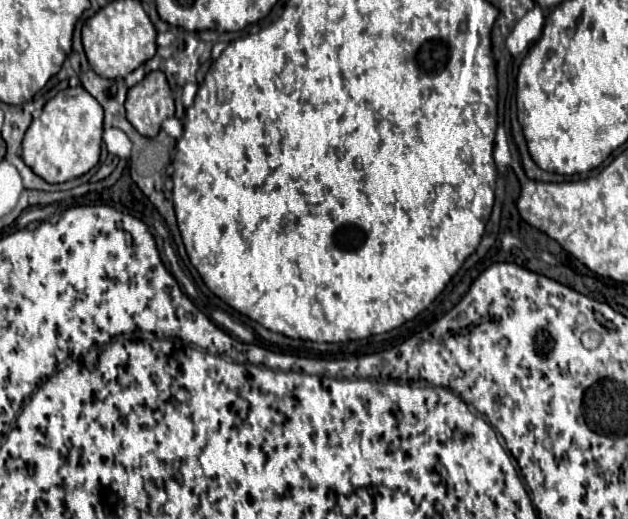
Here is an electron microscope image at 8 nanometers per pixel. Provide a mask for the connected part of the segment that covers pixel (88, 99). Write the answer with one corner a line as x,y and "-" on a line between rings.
67,88
53,96
39,118
31,122
23,138
23,162
45,182
67,182
87,174
101,154
103,110
101,104
83,88

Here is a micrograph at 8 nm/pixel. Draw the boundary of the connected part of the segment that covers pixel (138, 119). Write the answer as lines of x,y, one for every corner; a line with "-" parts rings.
161,70
149,72
139,84
127,92
127,120
143,136
157,136
165,118
175,114
171,88

